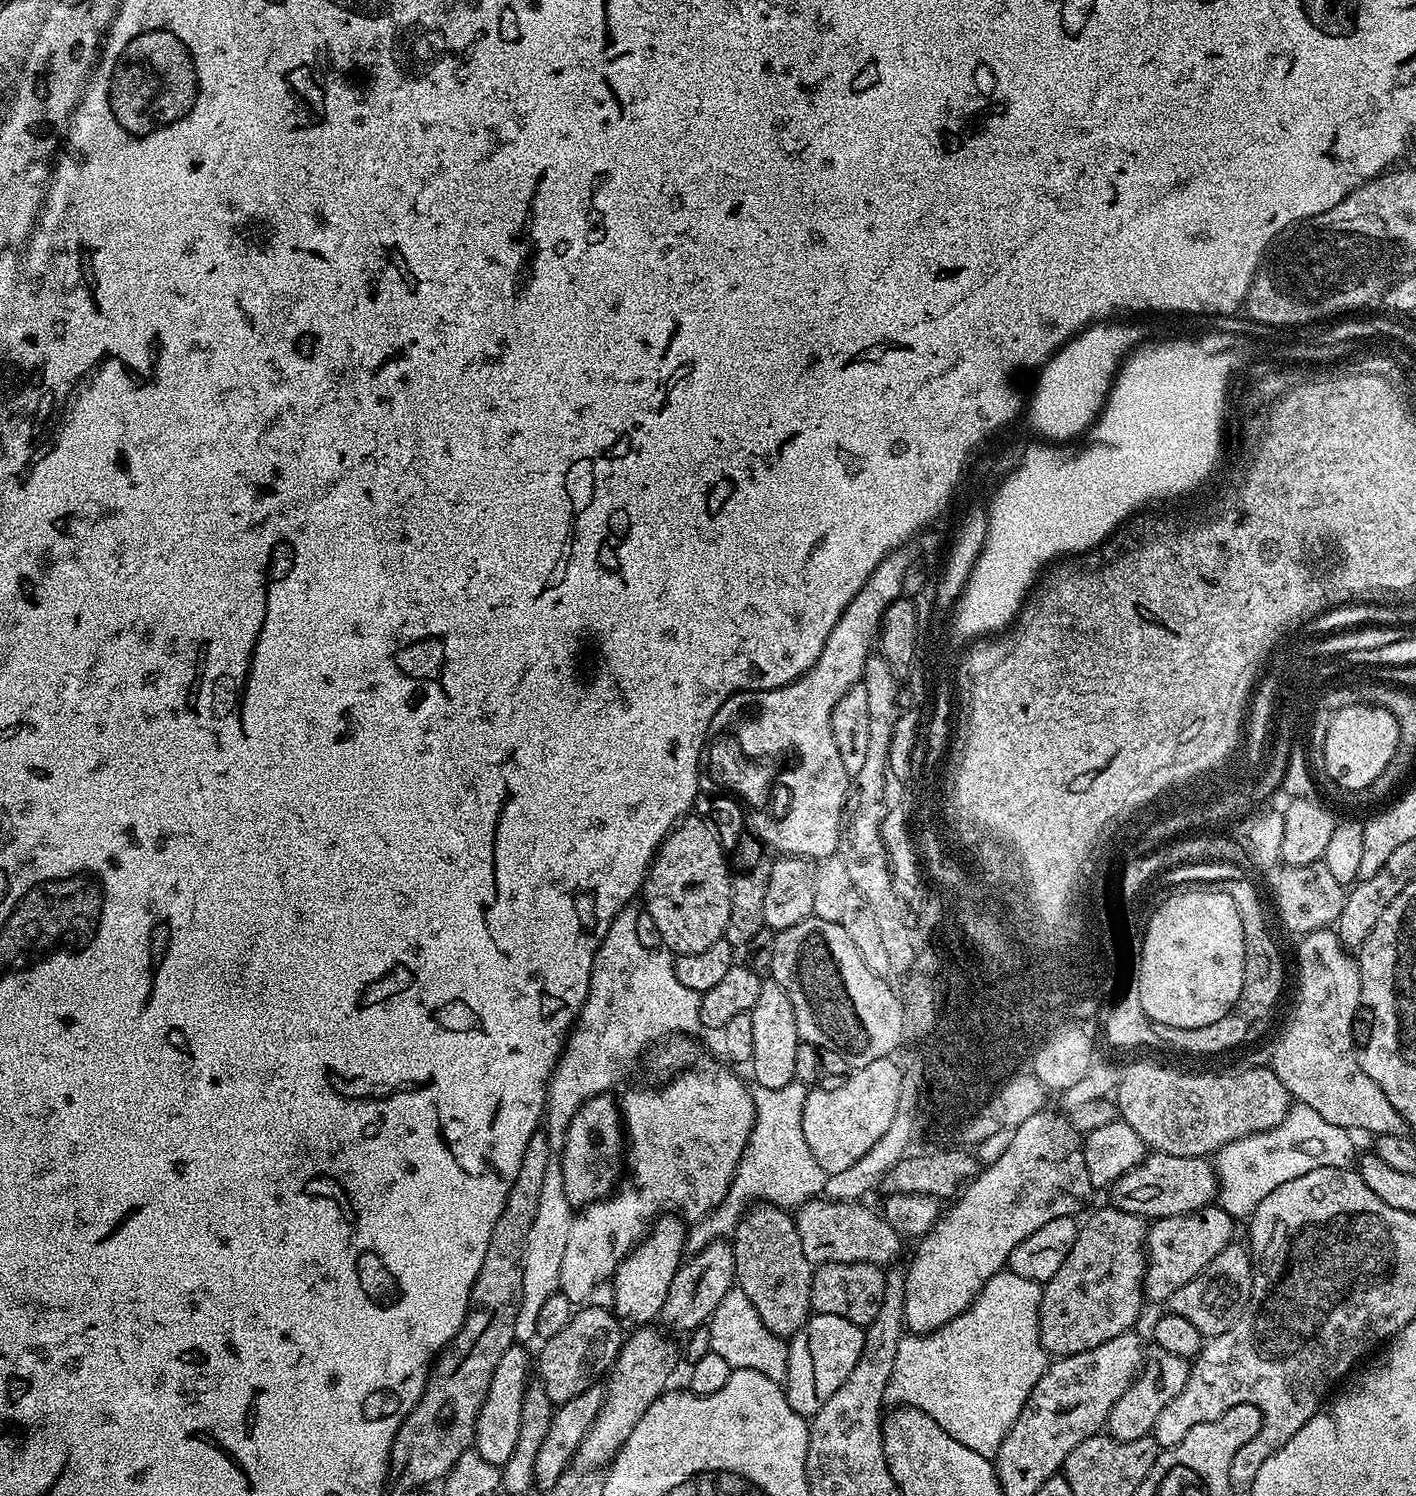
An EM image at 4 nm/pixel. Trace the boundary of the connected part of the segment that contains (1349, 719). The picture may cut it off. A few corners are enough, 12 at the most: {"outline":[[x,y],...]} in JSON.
{"outline":[[1355,702],[1331,714],[1324,772],[1358,794],[1394,758],[1390,710]]}

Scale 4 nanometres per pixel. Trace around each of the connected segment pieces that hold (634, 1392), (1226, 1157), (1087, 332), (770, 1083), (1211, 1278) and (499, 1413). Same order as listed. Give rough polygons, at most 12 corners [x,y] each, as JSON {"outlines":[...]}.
{"outlines":[[[637,1327],[606,1376],[602,1410],[570,1465],[607,1469],[664,1395],[676,1344]],[[1293,1103],[1215,1153],[1218,1207],[1248,1218],[1270,1190],[1352,1168],[1349,1129]],[[1096,322],[1035,377],[1045,441],[1089,431],[1140,324]],[[761,983],[750,1071],[776,1090],[795,1081],[802,1041],[783,986]],[[1227,1244],[1186,1286],[1168,1312],[1206,1338],[1245,1315],[1252,1257]],[[514,1342],[494,1366],[474,1449],[503,1469],[518,1444],[534,1360]]]}

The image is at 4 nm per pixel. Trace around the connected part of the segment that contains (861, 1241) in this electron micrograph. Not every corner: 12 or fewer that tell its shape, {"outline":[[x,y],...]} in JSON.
{"outline":[[815,1198],[794,1216],[813,1266],[893,1263],[879,1211]]}

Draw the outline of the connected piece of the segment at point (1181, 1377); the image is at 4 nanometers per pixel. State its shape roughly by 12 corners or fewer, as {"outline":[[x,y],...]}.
{"outline":[[1152,1346],[1114,1402],[1107,1435],[1151,1433],[1166,1402],[1186,1386],[1189,1361]]}

